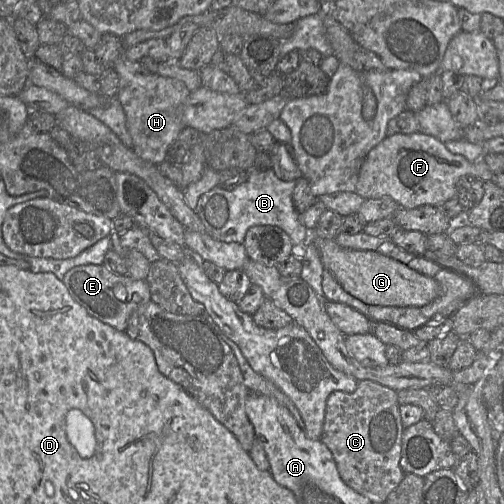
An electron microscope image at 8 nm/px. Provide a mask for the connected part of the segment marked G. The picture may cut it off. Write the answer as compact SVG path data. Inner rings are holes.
M315 239L324 269L327 269L343 289L370 305L422 307L440 294L439 283L431 277L410 269L407 265L376 251L350 250L340 247L334 239Z

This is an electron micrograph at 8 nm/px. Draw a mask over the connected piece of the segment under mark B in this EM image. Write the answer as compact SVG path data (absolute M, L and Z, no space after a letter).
M272 169L265 172L250 170L247 181L231 191L216 186L204 193L194 212L204 225L205 232L214 240L243 244L249 228L272 225L286 232L293 247L302 249L311 239L311 231L302 224L300 214L293 205L294 188L295 181L280 180Z

